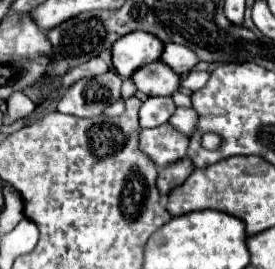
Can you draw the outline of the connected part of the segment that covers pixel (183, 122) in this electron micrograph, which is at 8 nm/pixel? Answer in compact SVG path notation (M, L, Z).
M176 108L168 122L188 138L192 138L192 134L198 130L198 114L194 108Z

